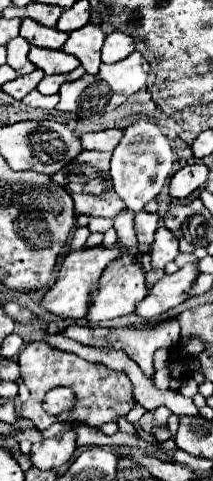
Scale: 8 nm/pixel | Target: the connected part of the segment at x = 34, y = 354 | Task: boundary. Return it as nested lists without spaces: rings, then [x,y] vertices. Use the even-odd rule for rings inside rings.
[[[42,341],[30,343],[20,353],[20,375],[24,385],[30,391],[30,399],[22,403],[22,409],[18,411],[18,417],[26,417],[34,421],[36,429],[44,431],[56,421],[80,421],[92,427],[102,427],[106,421],[116,421],[120,415],[126,415],[134,407],[134,395],[132,395],[132,383],[126,373],[112,371],[104,365],[88,363],[74,353],[60,351]],[[54,387],[70,387],[76,395],[76,405],[68,411],[64,411],[62,417],[50,417],[42,409],[44,395]]]

